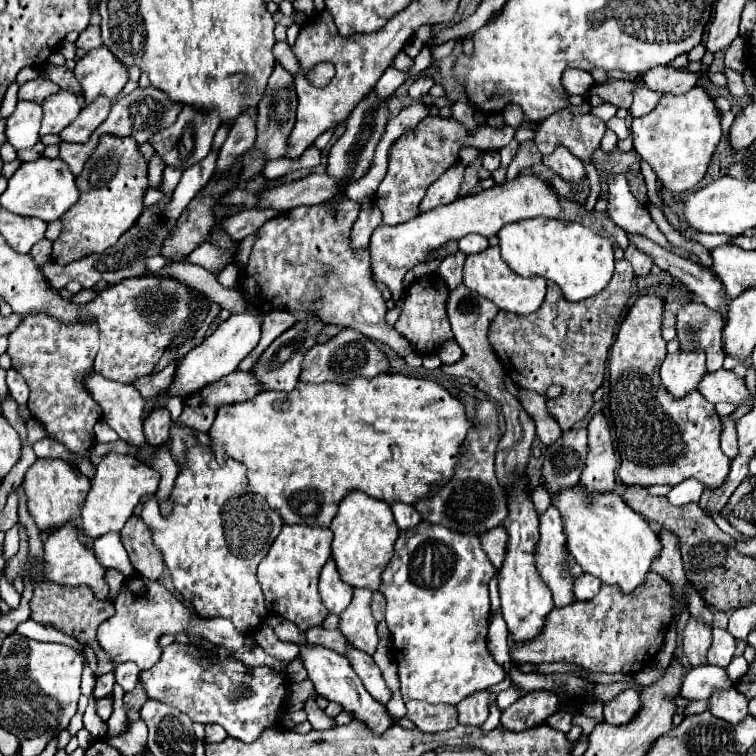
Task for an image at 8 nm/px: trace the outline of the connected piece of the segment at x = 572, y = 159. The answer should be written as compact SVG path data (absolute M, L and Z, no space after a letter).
M557 147L551 155L543 155L543 163L553 169L559 177L565 181L577 185L585 179L585 167L583 161L575 155L571 155L565 147Z

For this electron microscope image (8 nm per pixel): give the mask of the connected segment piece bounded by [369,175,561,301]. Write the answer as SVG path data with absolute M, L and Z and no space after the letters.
M517 177L515 181L505 181L503 185L495 185L491 189L485 189L481 193L457 199L449 205L419 213L415 219L401 223L401 225L385 225L381 223L373 235L371 235L371 269L373 277L381 283L385 283L391 291L391 299L397 301L403 293L401 281L405 273L415 267L417 263L423 263L429 259L433 251L437 251L441 245L445 245L451 239L461 239L469 233L491 237L495 235L503 225L529 219L529 217L547 217L555 219L561 213L559 197L551 189L549 183L541 181L539 177Z

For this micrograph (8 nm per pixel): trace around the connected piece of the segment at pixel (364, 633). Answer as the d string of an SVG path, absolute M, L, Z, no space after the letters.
M355 589L353 601L349 607L339 615L339 631L347 639L349 645L355 649L373 655L377 649L377 631L375 619L371 615L371 591L369 589Z

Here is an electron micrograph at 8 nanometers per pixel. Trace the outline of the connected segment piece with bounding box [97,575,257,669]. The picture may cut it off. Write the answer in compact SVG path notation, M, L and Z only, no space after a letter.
M133 575L123 583L121 595L113 601L115 603L115 615L107 621L103 621L97 629L97 641L99 647L111 657L113 665L133 661L139 669L149 669L153 663L161 657L159 637L167 633L193 633L199 637L205 637L213 645L223 645L227 651L235 651L239 647L245 647L247 643L255 643L253 635L243 635L243 631L235 631L231 619L215 617L215 619L201 619L183 607L175 599L171 591L167 591L159 581L147 581L141 575Z

